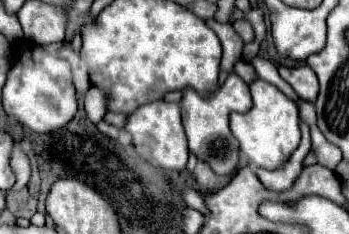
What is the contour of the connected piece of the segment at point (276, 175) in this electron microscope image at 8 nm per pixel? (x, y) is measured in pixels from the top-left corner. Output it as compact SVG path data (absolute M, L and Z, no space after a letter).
M300 124L300 130L302 130L302 142L300 146L294 150L294 154L290 156L290 160L278 168L278 170L264 170L264 168L258 168L258 178L260 182L266 186L266 188L274 188L276 192L282 192L284 188L290 188L292 186L292 180L296 180L296 176L302 172L302 162L306 158L306 154L310 152L310 130L308 130L308 124Z

